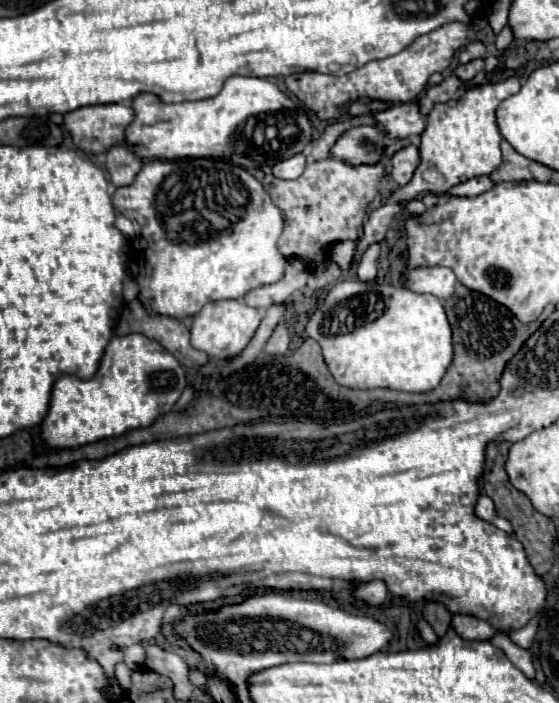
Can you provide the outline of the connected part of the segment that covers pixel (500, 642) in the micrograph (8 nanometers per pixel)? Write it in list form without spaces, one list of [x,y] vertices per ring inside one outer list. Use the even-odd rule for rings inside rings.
[[[497,633],[491,643],[499,647],[509,660],[527,675],[529,679],[535,679],[535,667],[533,667],[532,656],[530,651],[517,647],[505,633]]]

